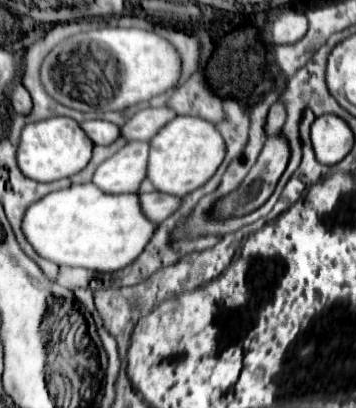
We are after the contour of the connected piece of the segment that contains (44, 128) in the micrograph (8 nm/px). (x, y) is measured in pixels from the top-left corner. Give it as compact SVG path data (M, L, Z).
M51 117L45 121L29 123L23 129L21 143L17 149L17 163L25 177L39 183L49 183L79 173L89 163L91 151L93 141L89 141L89 137L85 135L85 131L81 131L77 121L69 117Z

